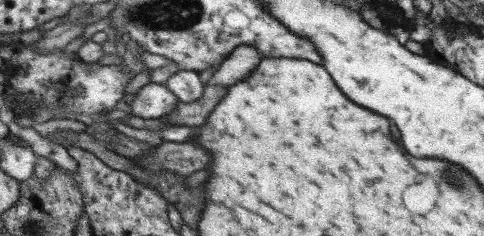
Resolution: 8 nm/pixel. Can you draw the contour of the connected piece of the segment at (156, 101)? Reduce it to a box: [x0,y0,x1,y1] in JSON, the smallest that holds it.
[130,82,179,119]

